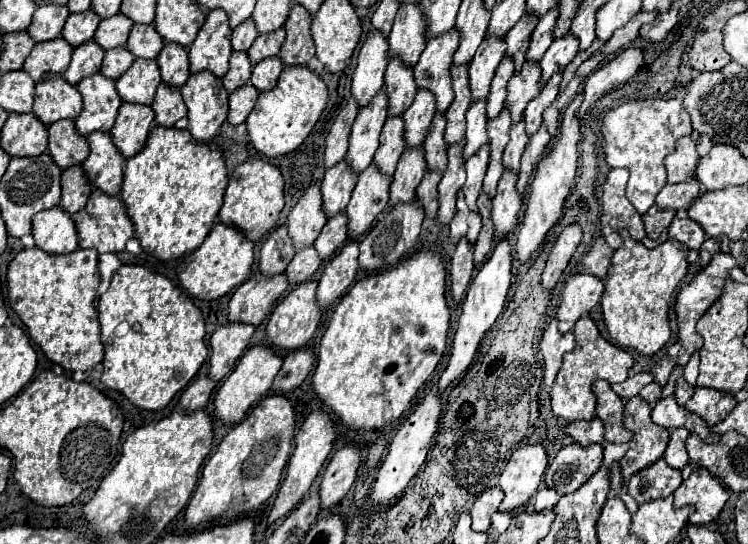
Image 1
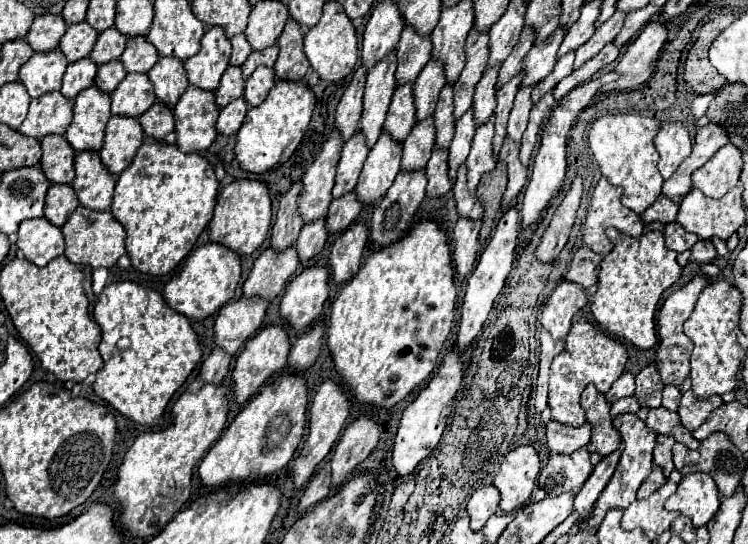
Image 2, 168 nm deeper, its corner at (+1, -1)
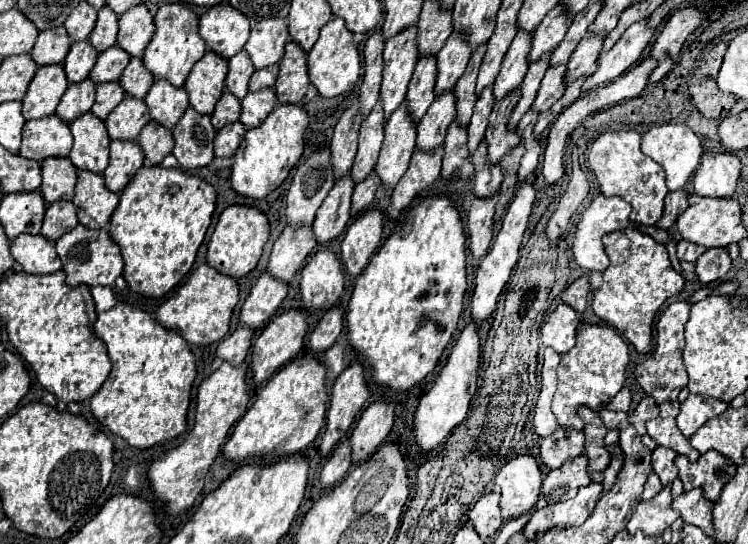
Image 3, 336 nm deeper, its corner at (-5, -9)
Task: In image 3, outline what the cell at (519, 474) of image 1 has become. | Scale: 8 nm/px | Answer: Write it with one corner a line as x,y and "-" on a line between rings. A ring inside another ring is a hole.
520,455
508,461
496,475
496,485
500,487
502,499
500,509
504,519
520,517
530,511
542,487
542,471
532,455

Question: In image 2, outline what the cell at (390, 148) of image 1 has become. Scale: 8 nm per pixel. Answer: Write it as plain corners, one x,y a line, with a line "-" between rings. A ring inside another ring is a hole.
414,81
408,85
396,87
388,115
386,115
386,123
384,123
384,131
390,133
400,143
408,137
412,125
416,123
416,105
412,97
412,85

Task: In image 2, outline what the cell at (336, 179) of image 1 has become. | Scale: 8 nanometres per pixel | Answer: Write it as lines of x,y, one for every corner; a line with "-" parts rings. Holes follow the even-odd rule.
360,131
352,135
344,143
342,149
342,159
338,163
338,173
336,173
336,185
332,189
332,197
342,197
344,193
352,191
358,183
358,175
362,169
362,163
366,161
368,147
364,145
364,137
360,137

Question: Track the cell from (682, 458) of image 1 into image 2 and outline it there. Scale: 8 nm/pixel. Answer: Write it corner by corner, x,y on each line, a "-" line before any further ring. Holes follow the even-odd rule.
656,435
656,447
652,451
652,461
662,467
664,475
668,477
674,471
674,463
672,463
672,445
676,441
670,435

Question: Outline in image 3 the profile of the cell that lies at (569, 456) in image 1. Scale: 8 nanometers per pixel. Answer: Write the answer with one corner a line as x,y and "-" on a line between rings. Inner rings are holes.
578,455
572,461
566,461
566,465
552,469
542,485
542,493
548,503
558,503
564,499
572,499
582,485
590,485
590,473
588,473
588,457

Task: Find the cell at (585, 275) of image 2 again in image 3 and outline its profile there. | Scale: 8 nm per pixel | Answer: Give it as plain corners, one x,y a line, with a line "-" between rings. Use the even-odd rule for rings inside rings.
590,273
582,275
580,279
576,279
564,293
562,293
562,301
572,305
578,313
584,311
586,303
588,303
588,293
590,293

